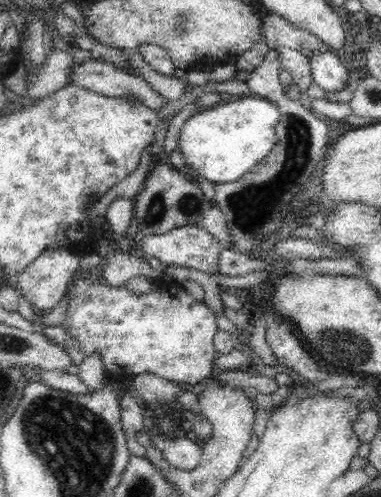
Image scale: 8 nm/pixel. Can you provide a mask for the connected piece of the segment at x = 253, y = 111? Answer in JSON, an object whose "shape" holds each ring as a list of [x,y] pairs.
{"shape":[[[248,94],[248,96],[237,100],[232,99],[226,103],[216,104],[203,113],[190,116],[181,130],[179,148],[186,157],[187,165],[193,166],[192,173],[204,176],[207,183],[236,182],[270,154],[274,144],[276,144],[276,124],[278,122],[280,122],[280,109],[275,103]]]}

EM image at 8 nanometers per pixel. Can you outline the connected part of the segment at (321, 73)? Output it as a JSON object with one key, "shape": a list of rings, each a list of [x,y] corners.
{"shape":[[[327,50],[324,53],[315,53],[310,64],[314,84],[325,93],[342,92],[348,86],[350,75],[340,64],[336,52]]]}

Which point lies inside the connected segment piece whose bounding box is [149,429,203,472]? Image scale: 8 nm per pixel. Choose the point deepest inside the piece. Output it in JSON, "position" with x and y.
{"position":[184,455]}

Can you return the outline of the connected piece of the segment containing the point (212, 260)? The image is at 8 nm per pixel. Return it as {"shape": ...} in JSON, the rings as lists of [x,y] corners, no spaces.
{"shape":[[[186,225],[162,234],[146,235],[140,241],[139,248],[141,252],[158,258],[162,264],[194,268],[194,270],[202,270],[209,274],[217,272],[217,258],[223,249],[214,235],[197,225]]]}

